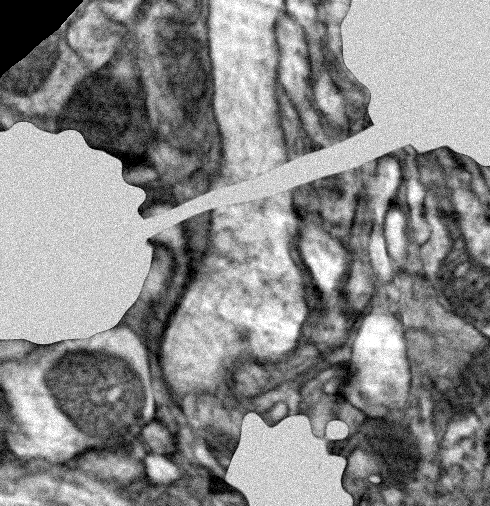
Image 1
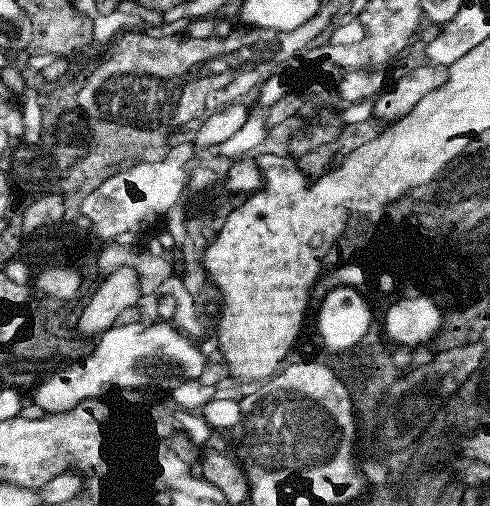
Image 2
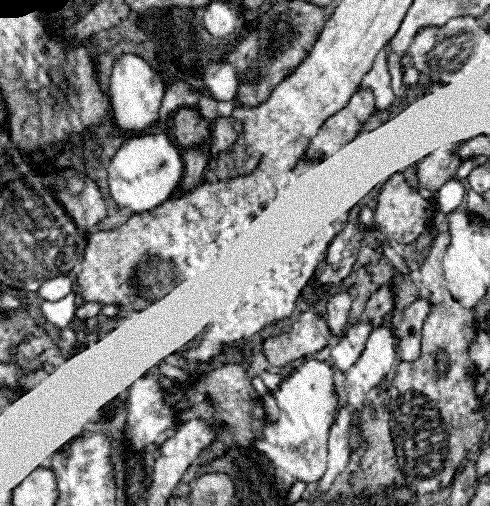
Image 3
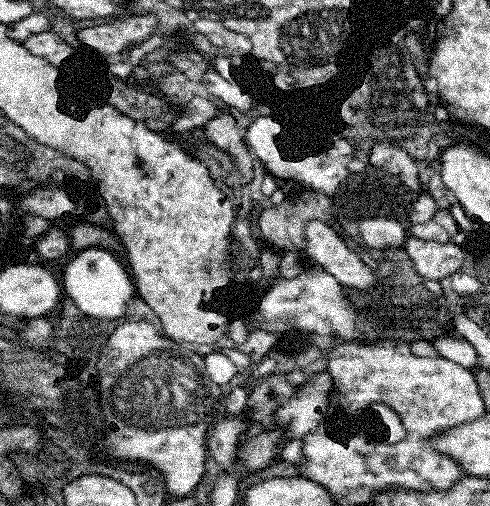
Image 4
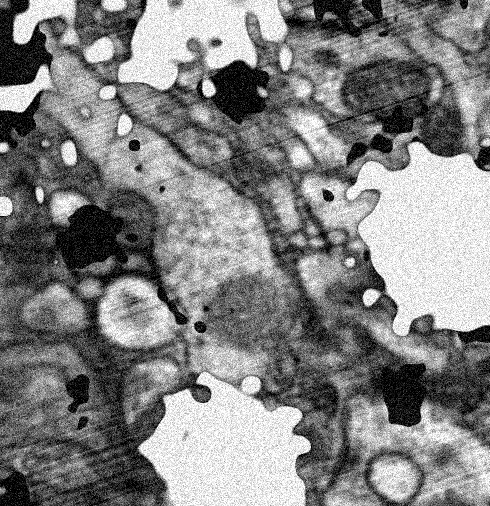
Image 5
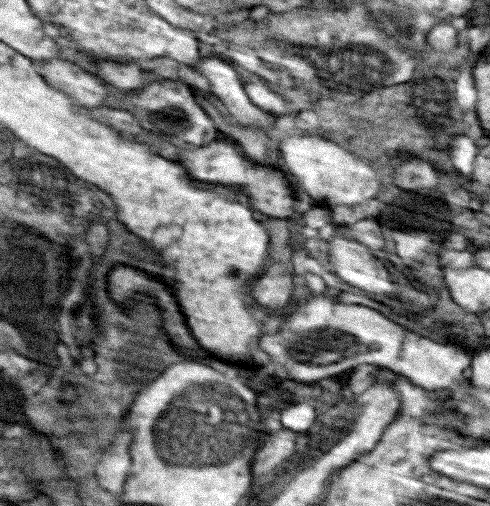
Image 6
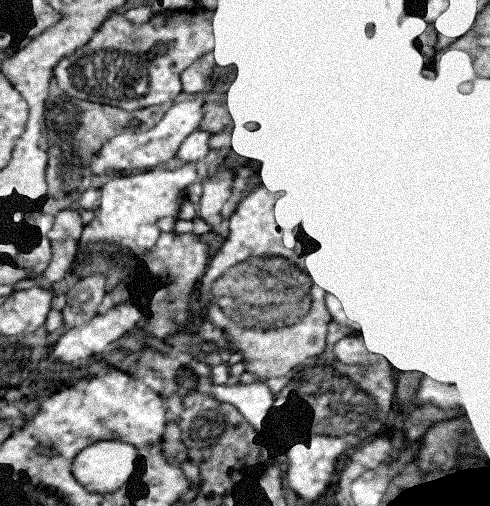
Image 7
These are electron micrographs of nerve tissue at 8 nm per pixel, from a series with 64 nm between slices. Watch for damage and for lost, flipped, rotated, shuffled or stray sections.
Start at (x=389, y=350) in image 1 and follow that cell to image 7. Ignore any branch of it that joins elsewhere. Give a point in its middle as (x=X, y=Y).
(x=128, y=216)

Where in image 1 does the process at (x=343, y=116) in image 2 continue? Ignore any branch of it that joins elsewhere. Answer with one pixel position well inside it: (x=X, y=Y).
(x=310, y=122)

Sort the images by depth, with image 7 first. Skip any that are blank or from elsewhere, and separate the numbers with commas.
7, 5, 3, 4, 2, 1, 6

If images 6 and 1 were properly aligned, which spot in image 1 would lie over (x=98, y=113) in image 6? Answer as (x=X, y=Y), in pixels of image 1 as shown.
(x=279, y=91)

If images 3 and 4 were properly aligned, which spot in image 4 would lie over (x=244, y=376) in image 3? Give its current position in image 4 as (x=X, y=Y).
(x=268, y=209)

